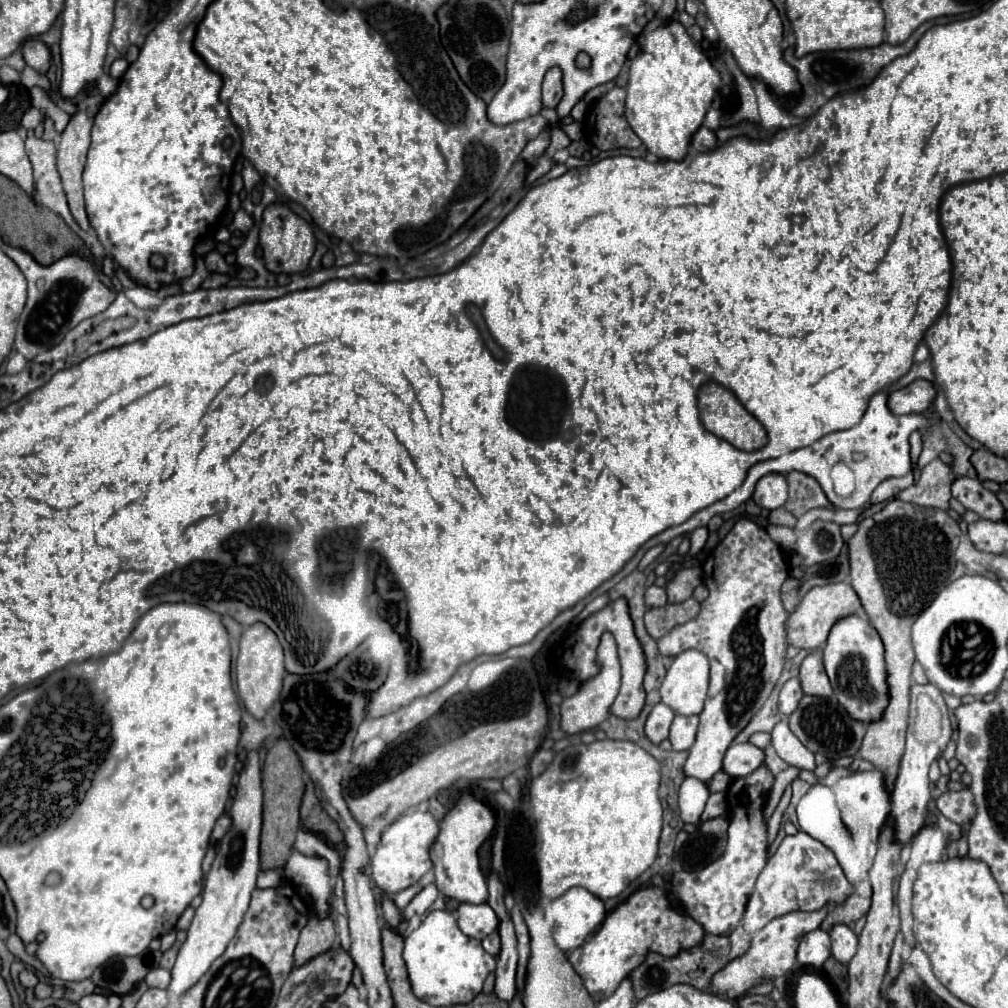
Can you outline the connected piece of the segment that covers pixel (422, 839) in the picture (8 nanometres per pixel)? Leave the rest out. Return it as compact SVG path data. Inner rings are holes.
M414 810L414 812L402 814L400 818L396 818L388 826L388 830L382 834L376 854L372 858L374 884L380 890L384 890L386 894L396 894L396 892L406 890L408 886L416 884L428 870L432 870L430 846L434 844L438 832L440 832L440 824L430 812Z

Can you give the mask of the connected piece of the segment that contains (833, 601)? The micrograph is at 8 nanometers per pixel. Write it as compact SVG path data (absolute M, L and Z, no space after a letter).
M836 582L828 586L816 586L802 598L802 602L786 620L786 642L794 644L796 648L806 648L806 650L820 648L826 642L826 636L830 628L834 626L834 620L840 620L842 616L850 616L858 608L860 608L860 600L850 584Z

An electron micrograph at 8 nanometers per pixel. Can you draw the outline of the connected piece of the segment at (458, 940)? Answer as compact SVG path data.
M448 910L430 912L406 938L404 960L412 982L412 992L432 1006L468 1004L482 992L486 976L496 968L496 958L482 948L480 940L466 936Z

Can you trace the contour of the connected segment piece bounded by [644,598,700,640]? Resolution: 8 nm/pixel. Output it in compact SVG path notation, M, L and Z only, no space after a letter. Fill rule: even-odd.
M688 598L686 602L680 602L680 604L666 604L660 608L650 608L644 616L646 630L654 640L660 640L674 626L686 624L688 620L696 618L698 612L700 612L700 604L694 598Z

